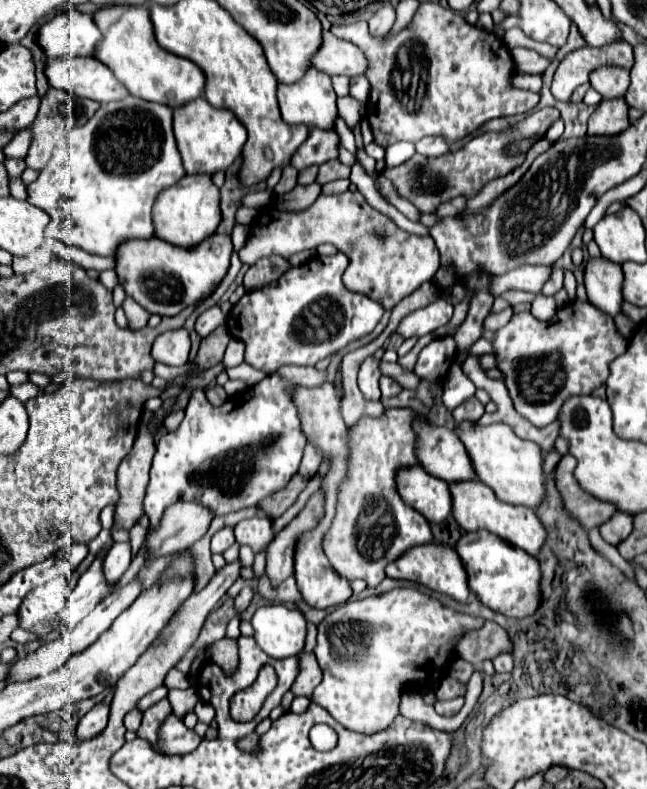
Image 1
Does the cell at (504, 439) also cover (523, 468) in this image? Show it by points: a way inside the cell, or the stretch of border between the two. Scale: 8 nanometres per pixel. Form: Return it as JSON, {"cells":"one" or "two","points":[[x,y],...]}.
{"cells":"one","points":[[516,462]]}

